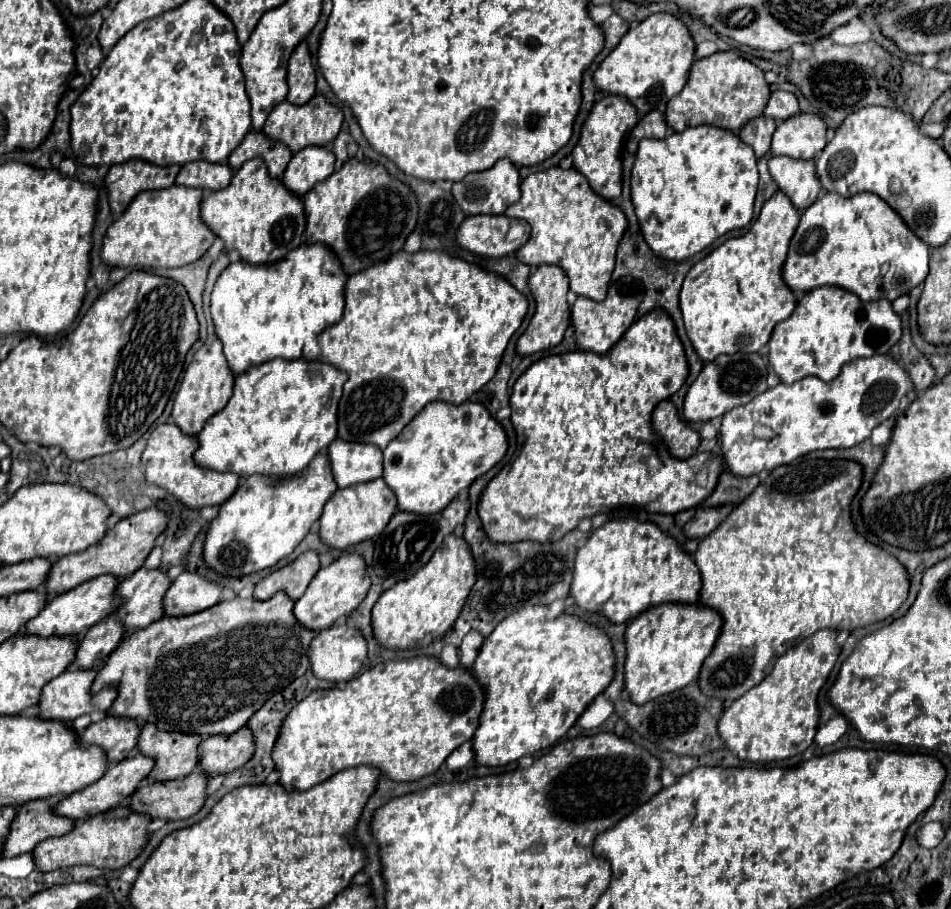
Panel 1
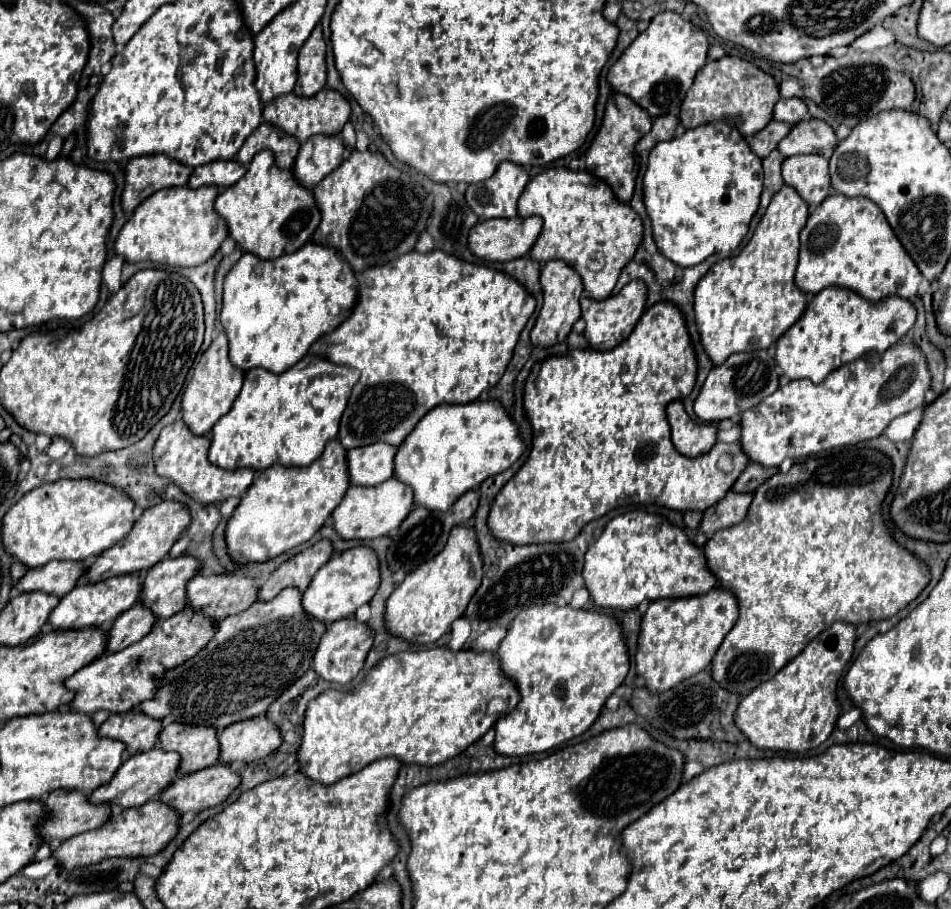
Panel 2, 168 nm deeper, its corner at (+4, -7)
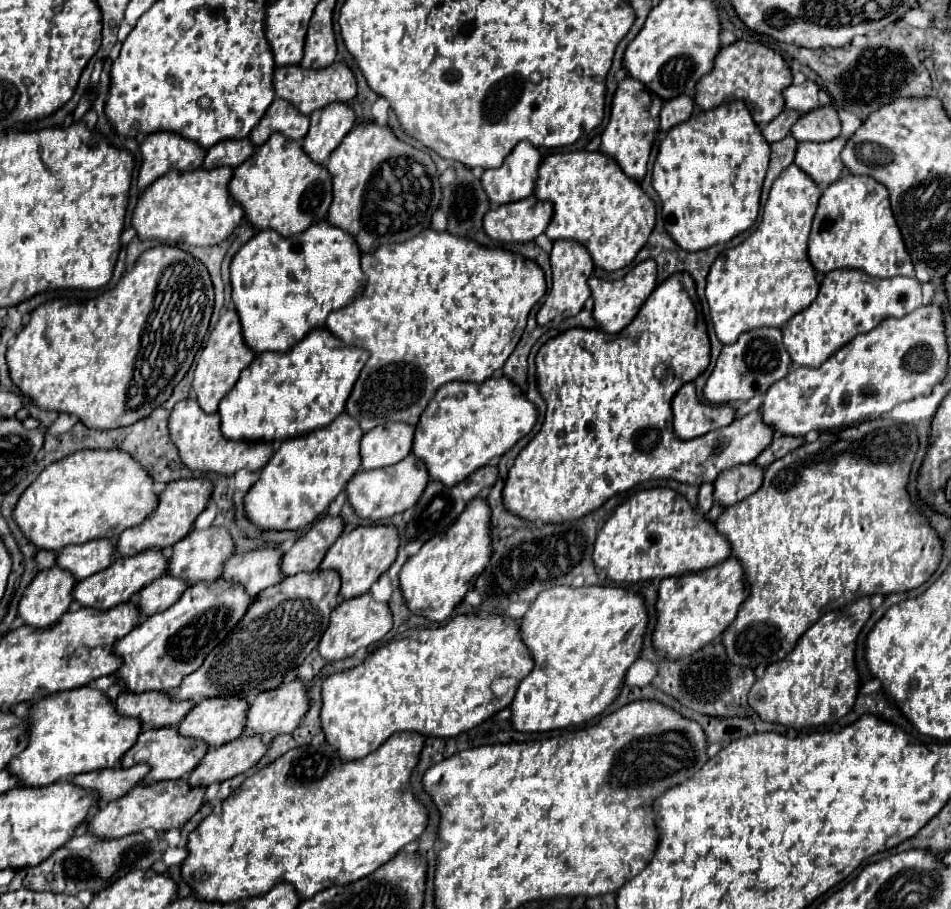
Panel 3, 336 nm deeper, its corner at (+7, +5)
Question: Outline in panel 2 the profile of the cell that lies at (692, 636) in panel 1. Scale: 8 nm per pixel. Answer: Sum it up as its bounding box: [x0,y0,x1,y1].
[637,587,737,693]

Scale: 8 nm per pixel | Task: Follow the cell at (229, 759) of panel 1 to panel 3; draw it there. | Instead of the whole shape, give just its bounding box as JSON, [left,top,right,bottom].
[244,679,310,735]

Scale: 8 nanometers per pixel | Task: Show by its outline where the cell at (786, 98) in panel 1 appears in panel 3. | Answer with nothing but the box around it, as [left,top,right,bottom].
[784,81,820,113]

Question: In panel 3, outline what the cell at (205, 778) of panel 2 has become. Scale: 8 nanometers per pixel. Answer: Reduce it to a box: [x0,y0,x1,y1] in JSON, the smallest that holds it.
[188,735,268,787]

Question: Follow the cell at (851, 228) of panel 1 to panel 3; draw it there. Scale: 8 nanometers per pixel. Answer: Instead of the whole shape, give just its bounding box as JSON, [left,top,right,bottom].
[808,173,914,277]

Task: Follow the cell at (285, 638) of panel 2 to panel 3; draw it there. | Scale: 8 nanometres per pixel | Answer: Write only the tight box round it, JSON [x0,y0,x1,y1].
[174,569,340,703]

